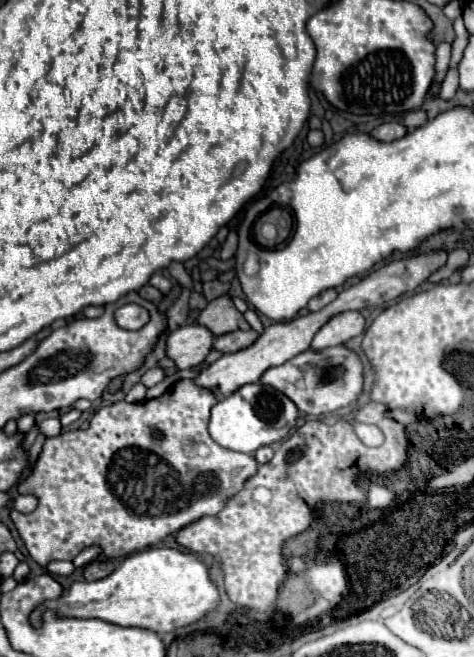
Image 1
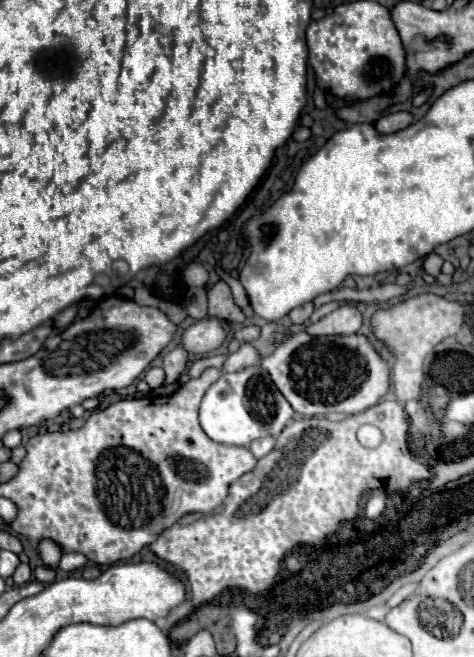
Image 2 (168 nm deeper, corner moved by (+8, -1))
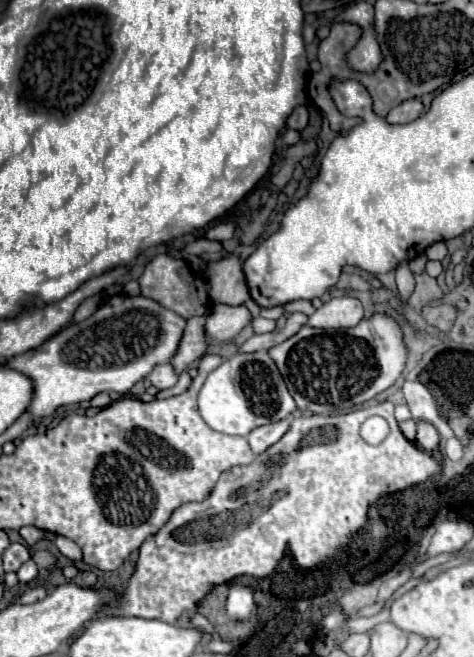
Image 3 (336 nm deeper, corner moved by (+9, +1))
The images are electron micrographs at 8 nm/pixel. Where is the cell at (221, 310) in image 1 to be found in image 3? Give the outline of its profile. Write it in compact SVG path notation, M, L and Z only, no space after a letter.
M228 254L222 260L208 262L206 280L210 284L212 304L238 306L250 298L246 276L242 272L242 260L238 254Z

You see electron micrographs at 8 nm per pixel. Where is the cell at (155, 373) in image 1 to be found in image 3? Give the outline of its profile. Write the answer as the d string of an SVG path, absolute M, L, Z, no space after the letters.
M160 364L152 370L150 374L150 382L152 386L156 386L158 390L164 390L164 388L172 388L176 382L178 382L178 374L174 370L172 364Z

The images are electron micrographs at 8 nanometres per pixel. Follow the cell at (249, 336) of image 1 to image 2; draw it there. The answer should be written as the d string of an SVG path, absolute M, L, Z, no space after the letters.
M243 326L243 328L237 328L233 332L233 338L237 342L251 342L251 340L257 340L259 338L259 328L257 326Z

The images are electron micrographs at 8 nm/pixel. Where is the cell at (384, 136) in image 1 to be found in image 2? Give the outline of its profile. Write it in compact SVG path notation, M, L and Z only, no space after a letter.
M395 112L395 114L381 116L375 122L375 130L383 132L383 134L391 134L391 132L399 132L399 130L407 128L409 124L411 124L411 114L409 112Z

